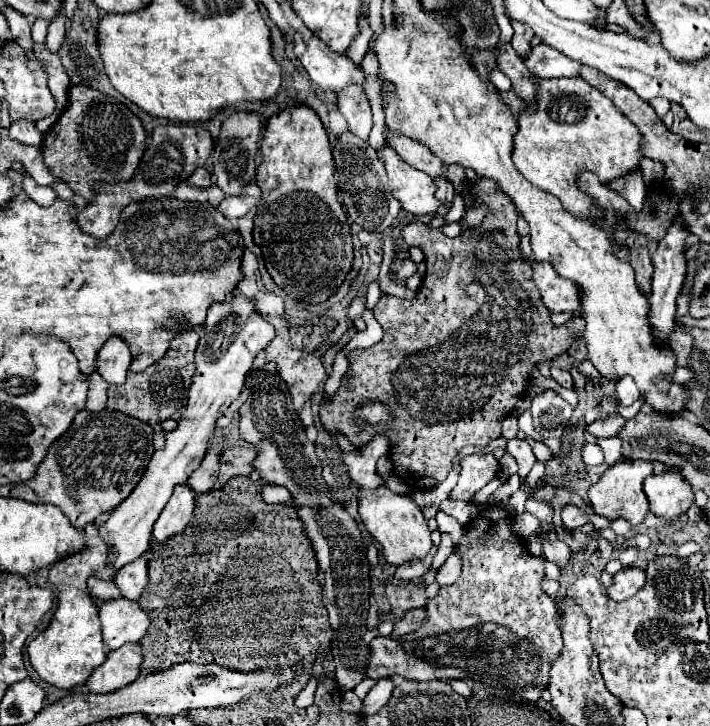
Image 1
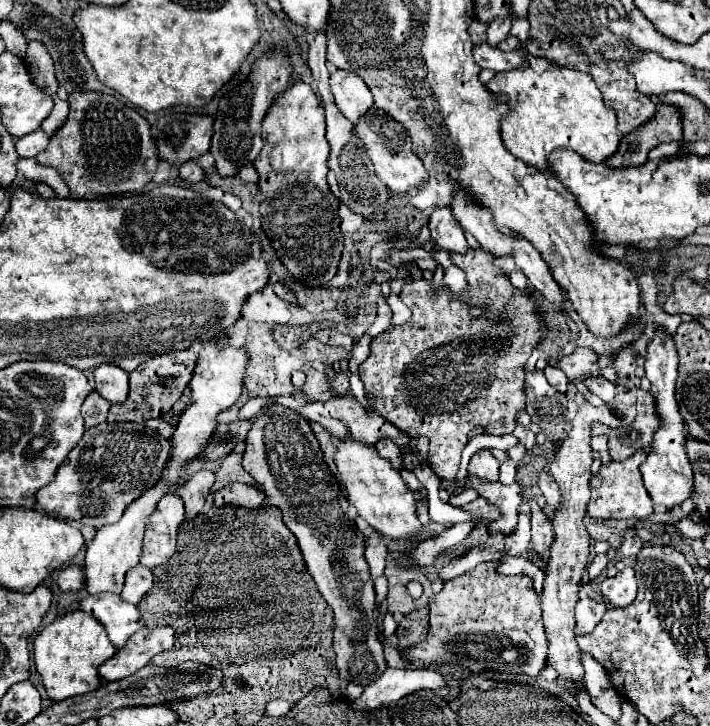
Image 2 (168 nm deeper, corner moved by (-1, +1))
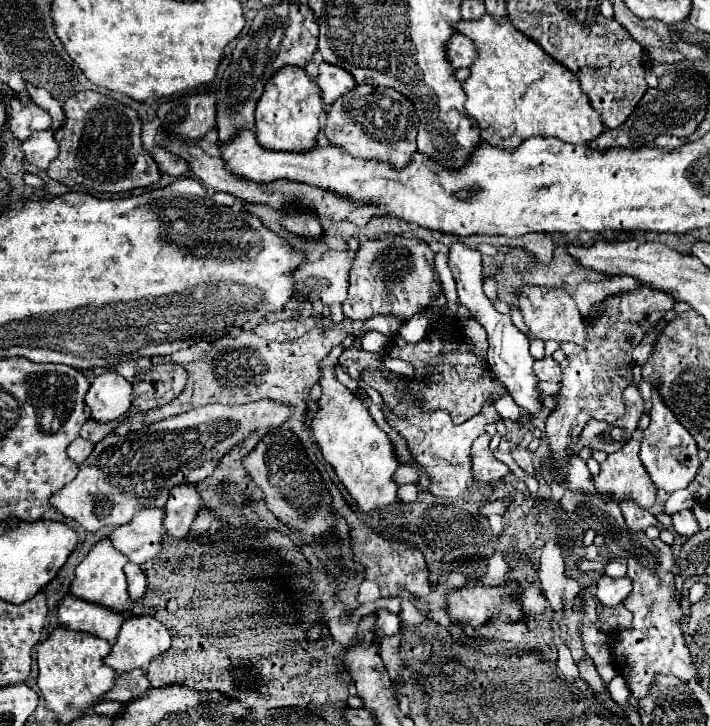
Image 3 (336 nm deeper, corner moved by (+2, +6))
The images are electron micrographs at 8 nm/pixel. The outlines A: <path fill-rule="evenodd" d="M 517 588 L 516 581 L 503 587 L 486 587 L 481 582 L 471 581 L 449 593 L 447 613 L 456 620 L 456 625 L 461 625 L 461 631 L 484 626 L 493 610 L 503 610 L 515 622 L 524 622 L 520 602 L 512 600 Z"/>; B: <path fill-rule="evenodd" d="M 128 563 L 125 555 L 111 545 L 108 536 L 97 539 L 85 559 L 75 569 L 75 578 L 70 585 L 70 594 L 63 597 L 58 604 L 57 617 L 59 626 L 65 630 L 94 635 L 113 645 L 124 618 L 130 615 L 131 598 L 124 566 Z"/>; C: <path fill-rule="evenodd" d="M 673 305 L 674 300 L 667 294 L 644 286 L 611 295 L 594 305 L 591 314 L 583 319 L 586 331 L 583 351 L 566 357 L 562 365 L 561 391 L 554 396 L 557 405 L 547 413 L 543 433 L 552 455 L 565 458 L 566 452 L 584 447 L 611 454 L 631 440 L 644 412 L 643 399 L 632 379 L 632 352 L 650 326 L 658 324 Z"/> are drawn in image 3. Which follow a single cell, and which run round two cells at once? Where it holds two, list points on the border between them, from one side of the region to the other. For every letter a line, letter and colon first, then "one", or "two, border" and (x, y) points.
A: one
B: two, border (70, 594), (98, 605), (125, 615)
C: two, border (633, 383), (622, 391), (625, 410), (612, 422), (591, 418), (577, 435), (576, 447)

